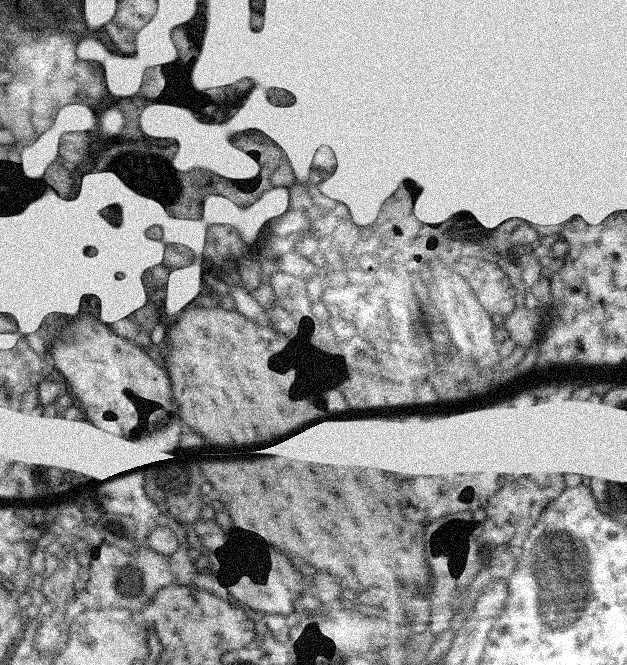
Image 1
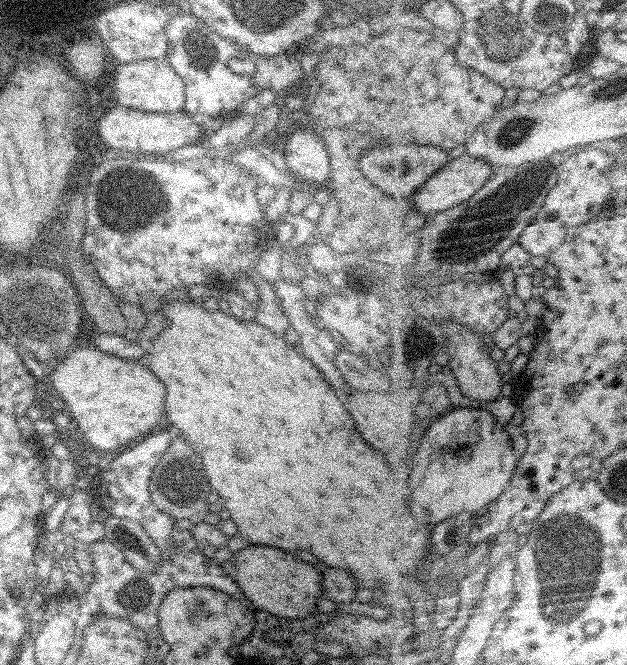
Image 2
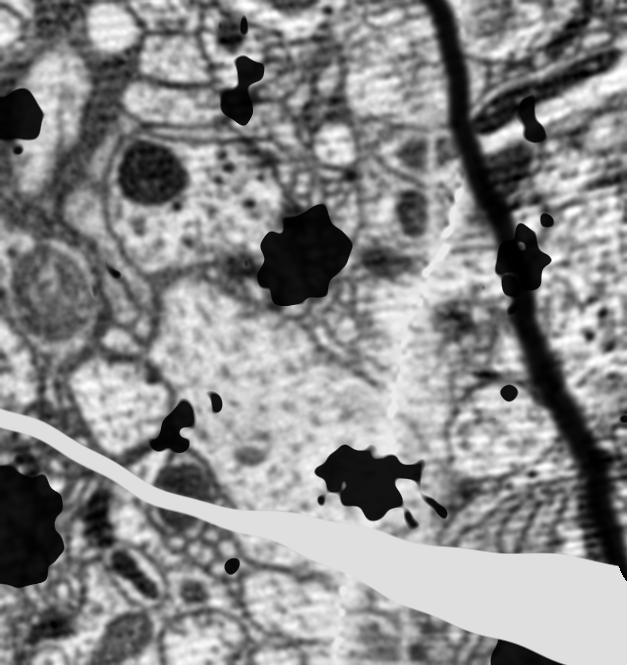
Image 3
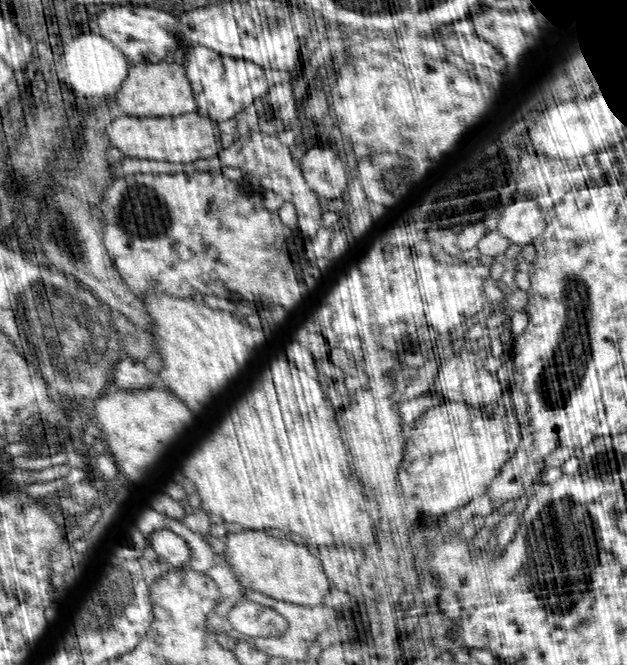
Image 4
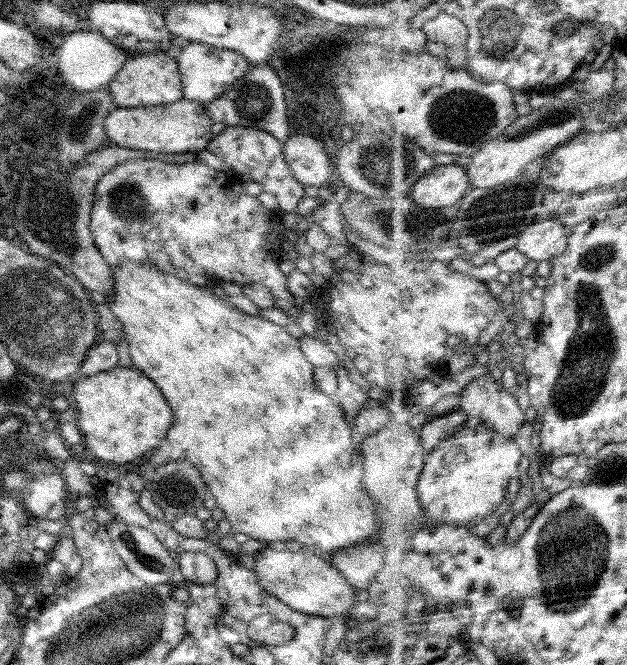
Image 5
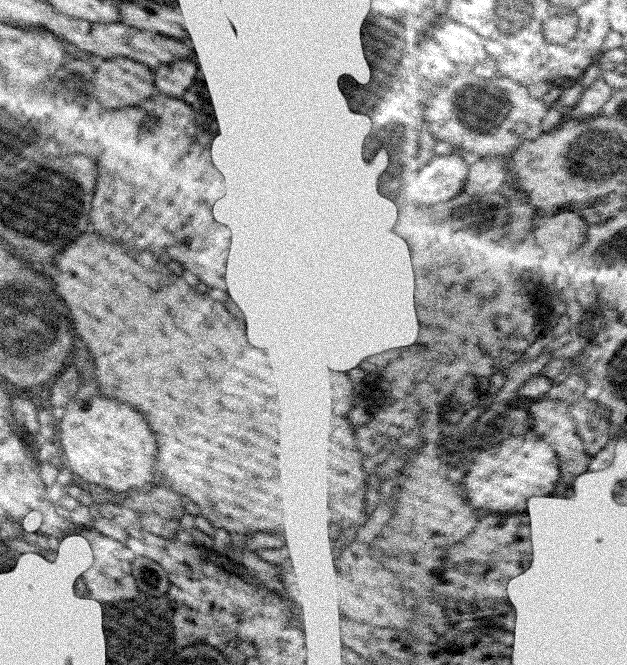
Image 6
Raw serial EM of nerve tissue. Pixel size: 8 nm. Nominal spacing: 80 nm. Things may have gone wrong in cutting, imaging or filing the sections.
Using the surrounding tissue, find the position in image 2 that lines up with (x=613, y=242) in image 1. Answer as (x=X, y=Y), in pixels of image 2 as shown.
(x=606, y=262)

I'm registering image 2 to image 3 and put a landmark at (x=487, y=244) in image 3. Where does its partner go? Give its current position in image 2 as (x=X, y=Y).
(x=453, y=275)

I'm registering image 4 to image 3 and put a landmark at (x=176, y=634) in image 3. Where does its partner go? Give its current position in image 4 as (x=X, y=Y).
(x=154, y=589)

